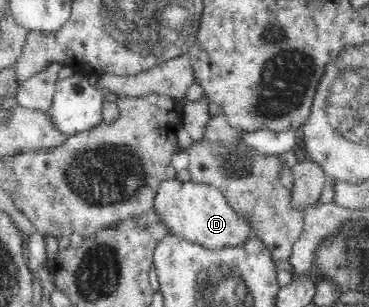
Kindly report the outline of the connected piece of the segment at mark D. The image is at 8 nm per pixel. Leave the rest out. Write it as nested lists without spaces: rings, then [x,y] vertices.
[[[167,180],[160,184],[156,192],[157,215],[175,236],[189,239],[209,250],[223,250],[226,248],[243,248],[249,240],[257,240],[259,236],[253,229],[253,223],[239,215],[225,199],[225,194],[215,186]]]

